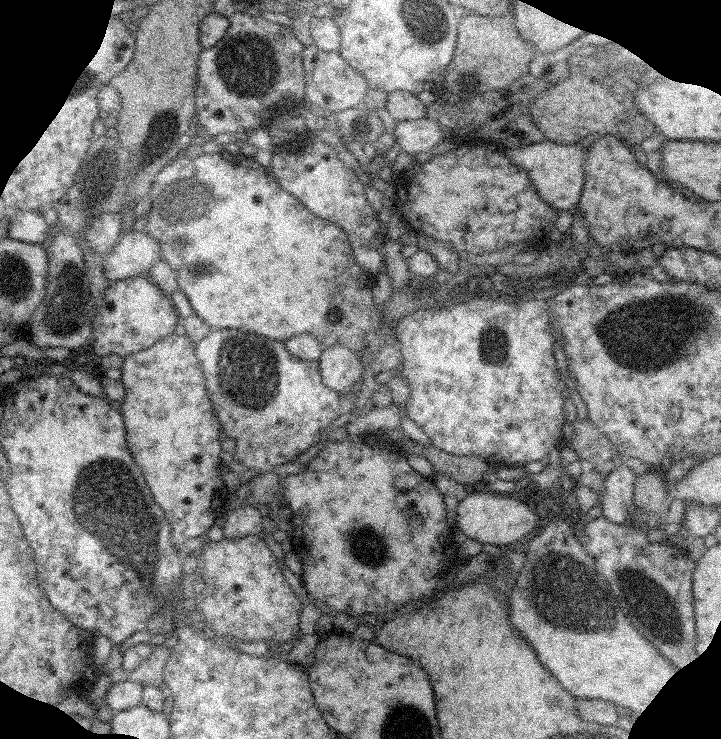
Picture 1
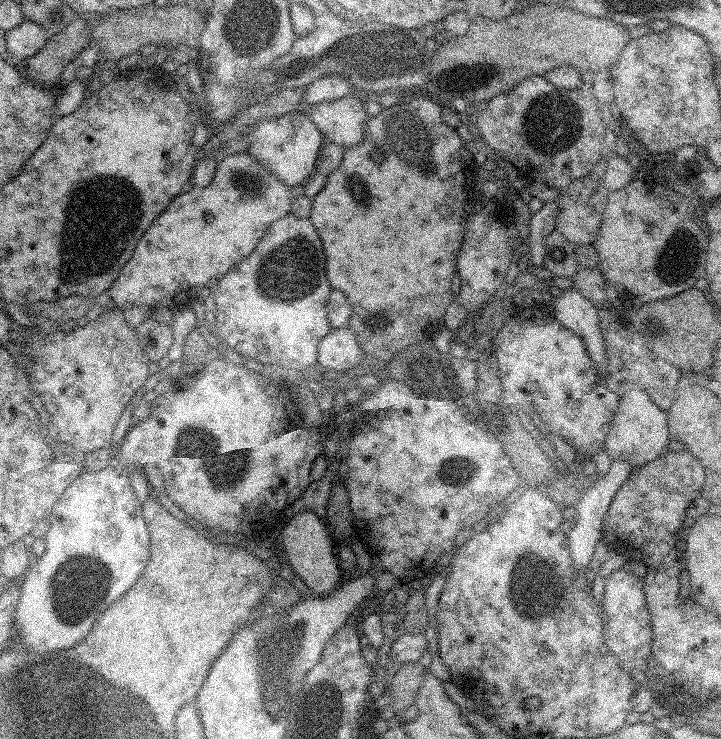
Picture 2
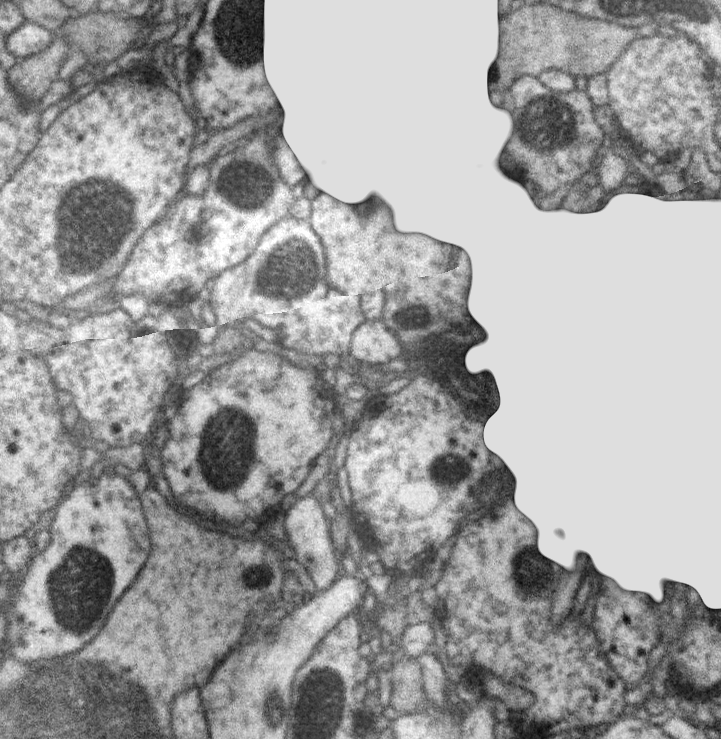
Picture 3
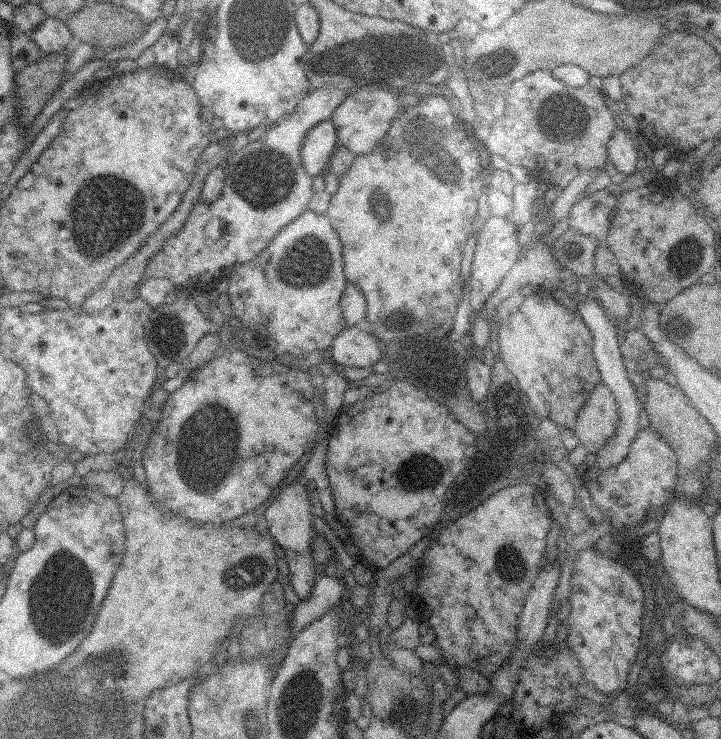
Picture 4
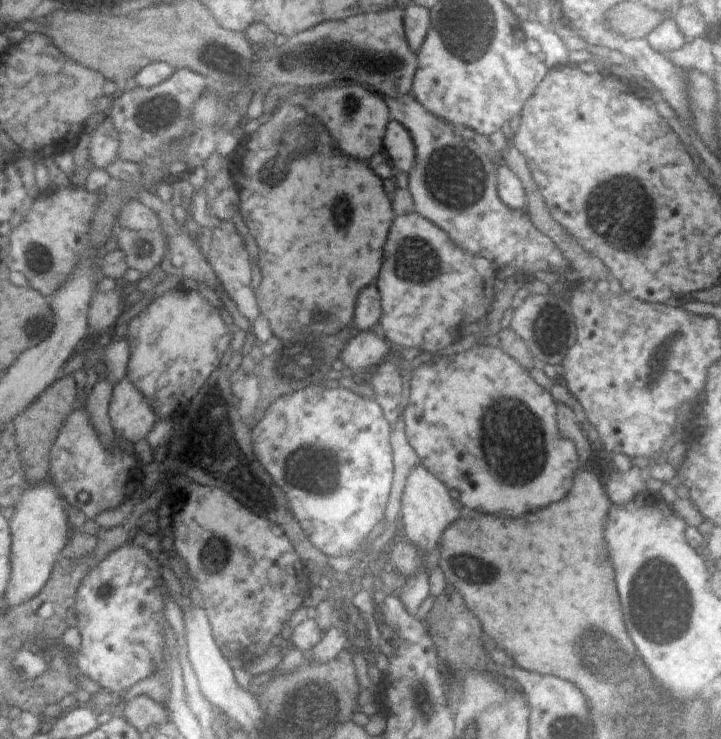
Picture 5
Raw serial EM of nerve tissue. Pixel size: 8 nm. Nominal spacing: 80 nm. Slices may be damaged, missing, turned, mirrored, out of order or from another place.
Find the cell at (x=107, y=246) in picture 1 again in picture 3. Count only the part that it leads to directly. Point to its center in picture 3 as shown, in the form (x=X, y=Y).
(x=203, y=235)

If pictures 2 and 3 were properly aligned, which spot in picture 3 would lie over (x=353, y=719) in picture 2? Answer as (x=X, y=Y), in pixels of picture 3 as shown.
(x=355, y=717)

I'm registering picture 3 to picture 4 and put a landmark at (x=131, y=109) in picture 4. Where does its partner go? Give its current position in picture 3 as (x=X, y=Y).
(x=113, y=113)

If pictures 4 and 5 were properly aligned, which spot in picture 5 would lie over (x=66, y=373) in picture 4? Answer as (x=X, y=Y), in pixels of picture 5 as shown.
(x=654, y=373)

